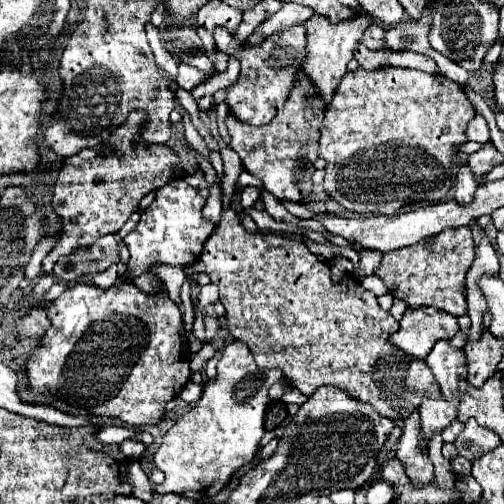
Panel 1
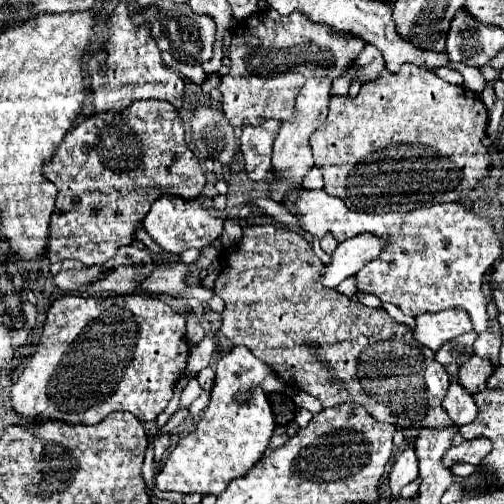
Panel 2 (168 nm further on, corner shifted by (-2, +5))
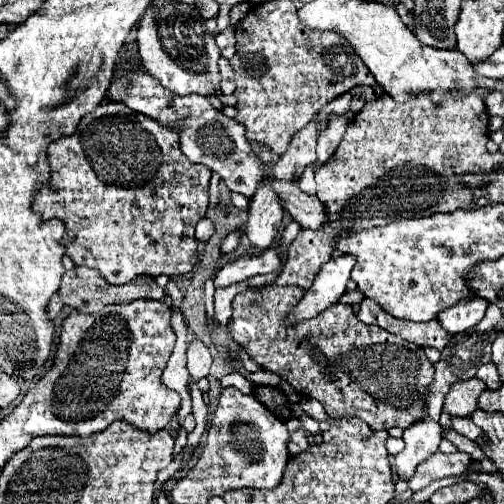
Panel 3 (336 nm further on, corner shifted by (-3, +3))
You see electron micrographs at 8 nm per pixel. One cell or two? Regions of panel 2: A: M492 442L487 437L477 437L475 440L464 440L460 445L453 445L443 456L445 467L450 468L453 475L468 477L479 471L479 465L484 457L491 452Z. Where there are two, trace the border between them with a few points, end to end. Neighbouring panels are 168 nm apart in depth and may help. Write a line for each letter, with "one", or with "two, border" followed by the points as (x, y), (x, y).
A: two, border (477, 466), (469, 462), (460, 461), (450, 468)

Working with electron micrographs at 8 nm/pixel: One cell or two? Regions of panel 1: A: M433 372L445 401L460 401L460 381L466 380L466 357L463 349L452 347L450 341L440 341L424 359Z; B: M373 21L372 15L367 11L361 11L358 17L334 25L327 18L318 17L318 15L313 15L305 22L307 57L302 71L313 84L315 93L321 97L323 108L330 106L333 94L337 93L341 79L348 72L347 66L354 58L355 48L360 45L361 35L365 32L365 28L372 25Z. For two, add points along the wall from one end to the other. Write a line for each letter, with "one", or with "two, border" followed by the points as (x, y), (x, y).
A: one
B: one

